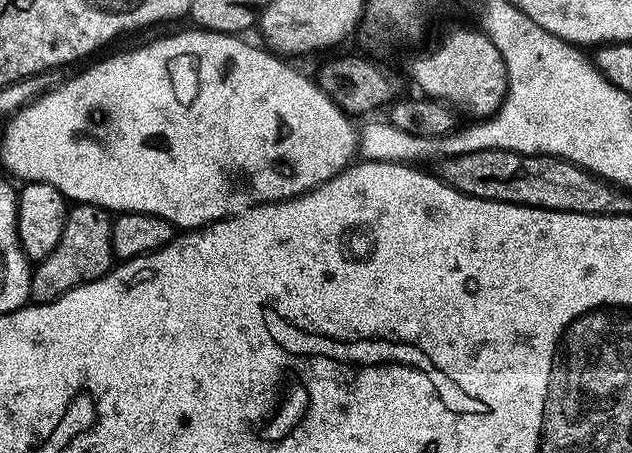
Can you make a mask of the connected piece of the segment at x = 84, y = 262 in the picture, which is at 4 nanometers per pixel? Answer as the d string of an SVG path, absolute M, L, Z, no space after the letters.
M81 202L75 205L72 205L67 211L67 219L65 220L65 228L61 228L61 240L57 240L57 248L53 248L53 252L49 252L49 256L45 256L43 262L38 263L31 271L31 298L34 299L36 303L42 304L45 302L56 302L60 296L67 294L73 288L78 286L84 286L89 284L93 280L98 278L104 278L107 273L112 270L116 265L117 259L115 253L113 252L113 214L112 211L107 210L104 206L94 206L88 202Z

